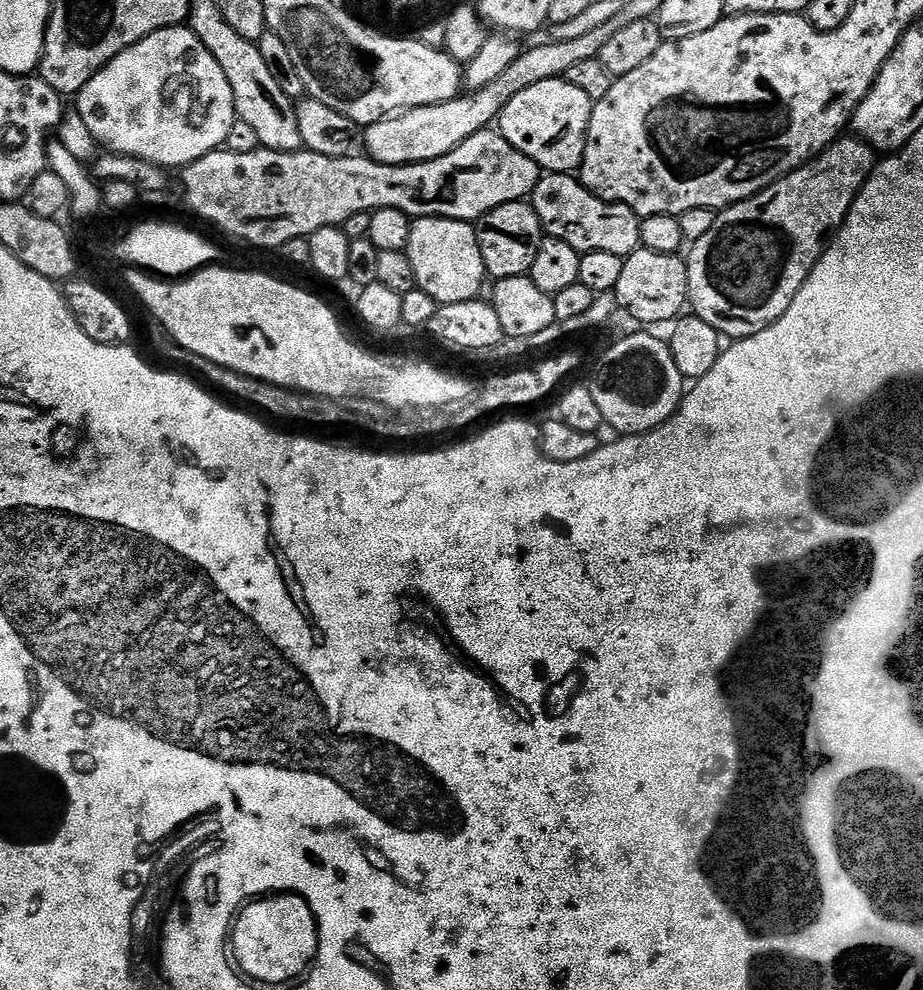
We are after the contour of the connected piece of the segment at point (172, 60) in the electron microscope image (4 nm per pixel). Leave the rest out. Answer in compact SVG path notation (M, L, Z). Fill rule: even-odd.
M187 26L163 28L122 50L118 58L86 82L75 100L75 111L90 128L97 145L104 147L105 144L108 152L142 158L165 170L183 169L198 158L223 149L226 134L230 134L230 126L238 119L234 94L230 82L226 82L226 74L222 74L222 66L218 66L214 54L202 46Z

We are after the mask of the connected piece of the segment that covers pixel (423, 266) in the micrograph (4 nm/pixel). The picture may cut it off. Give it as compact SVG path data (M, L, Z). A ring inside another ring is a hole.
M441 216L415 217L406 251L414 266L416 287L430 294L437 305L477 299L486 273L478 234L469 221Z

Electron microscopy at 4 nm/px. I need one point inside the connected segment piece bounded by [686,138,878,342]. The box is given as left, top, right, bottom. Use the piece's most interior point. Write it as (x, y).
(743, 273)

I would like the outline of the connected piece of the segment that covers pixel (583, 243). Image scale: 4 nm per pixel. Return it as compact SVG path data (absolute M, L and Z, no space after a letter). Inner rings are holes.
M541 175L538 186L530 197L530 203L544 223L548 236L558 238L562 242L570 242L570 246L574 246L574 250L582 254L606 250L610 254L626 257L641 247L641 217L625 204L612 204L609 200L598 198L589 188L585 188L575 175Z

